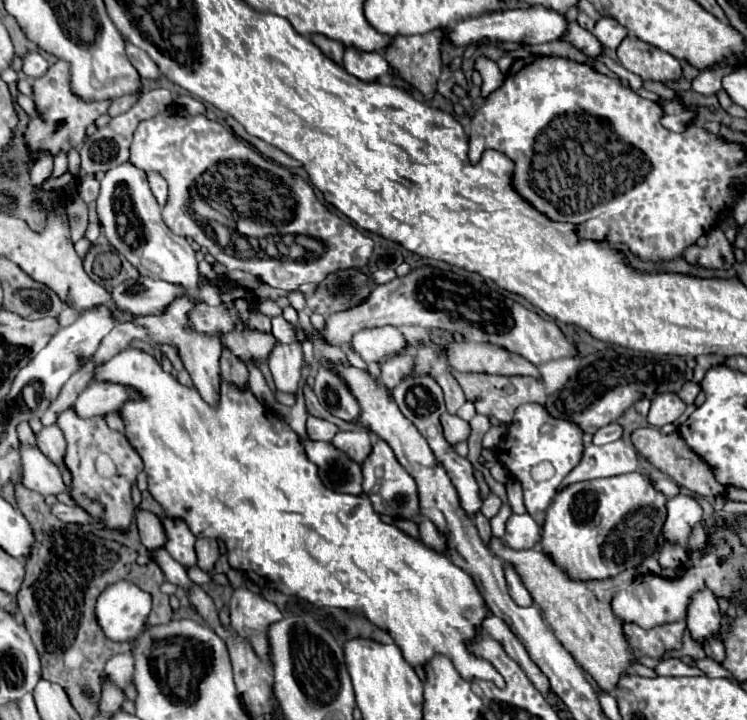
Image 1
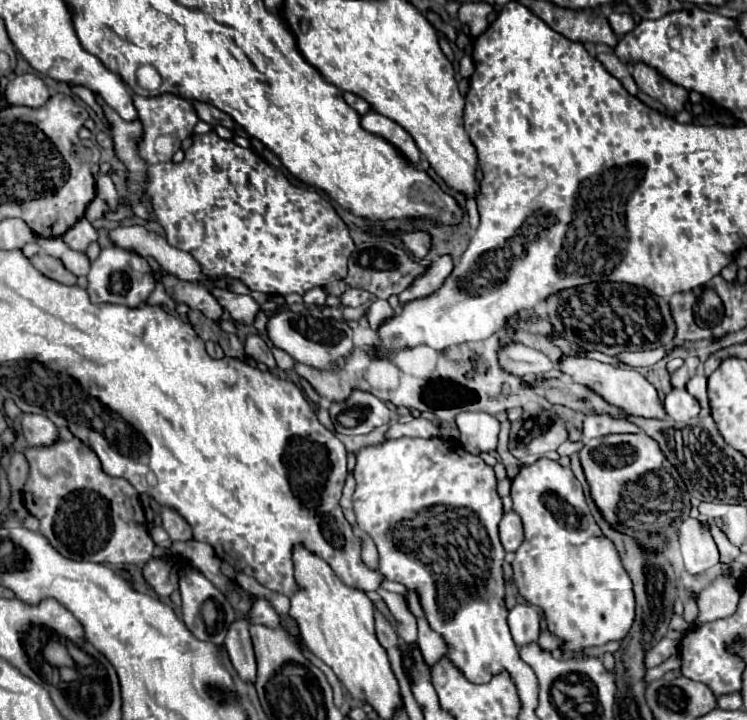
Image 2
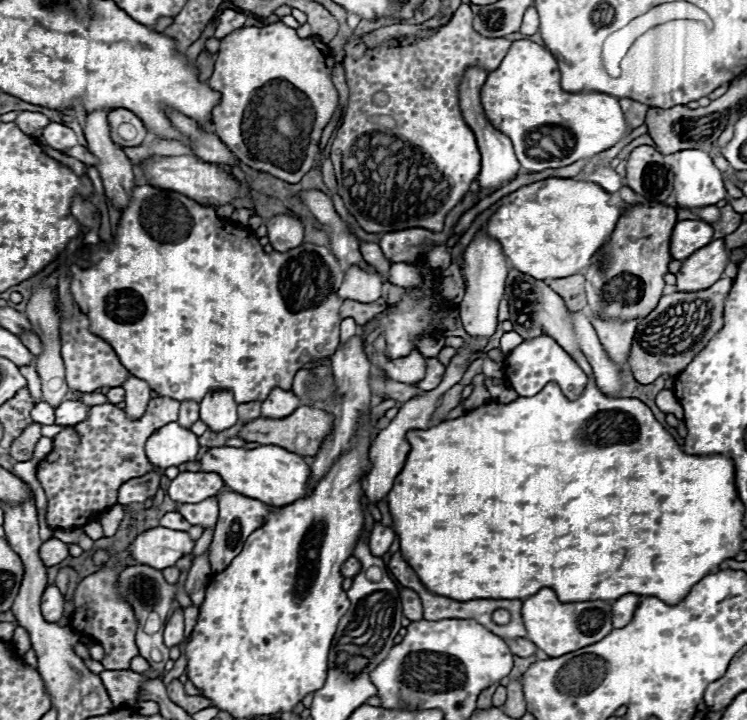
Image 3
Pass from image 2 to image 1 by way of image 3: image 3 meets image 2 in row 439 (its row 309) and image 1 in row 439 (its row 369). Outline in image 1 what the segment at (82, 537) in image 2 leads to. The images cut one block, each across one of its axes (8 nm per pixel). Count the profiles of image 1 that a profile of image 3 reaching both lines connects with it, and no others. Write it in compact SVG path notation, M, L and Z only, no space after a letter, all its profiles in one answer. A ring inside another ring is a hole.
M72 408L62 412L58 418L58 428L62 430L68 446L64 464L72 474L72 486L70 486L70 498L86 510L92 518L100 520L104 528L118 530L126 534L134 522L134 504L132 504L132 486L136 486L136 478L142 472L142 460L132 450L132 446L126 442L122 432L116 432L108 428L102 416L96 418L78 418ZM108 460L108 470L102 466Z

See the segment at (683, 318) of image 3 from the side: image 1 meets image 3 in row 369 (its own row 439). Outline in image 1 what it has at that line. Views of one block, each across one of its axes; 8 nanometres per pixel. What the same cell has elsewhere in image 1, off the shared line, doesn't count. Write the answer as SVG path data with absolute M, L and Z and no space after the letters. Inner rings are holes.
M638 428L632 432L630 438L632 438L632 444L634 444L638 454L642 454L652 466L656 466L660 472L664 472L670 480L674 480L682 488L686 488L702 498L722 496L722 484L716 482L714 470L686 444L686 440L682 440L680 432L664 434L656 428Z

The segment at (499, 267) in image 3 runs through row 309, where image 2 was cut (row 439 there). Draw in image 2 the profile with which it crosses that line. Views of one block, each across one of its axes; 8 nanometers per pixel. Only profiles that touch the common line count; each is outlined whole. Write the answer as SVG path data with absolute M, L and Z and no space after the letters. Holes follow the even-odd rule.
M462 412L456 416L460 444L470 454L496 450L500 422L486 412Z

